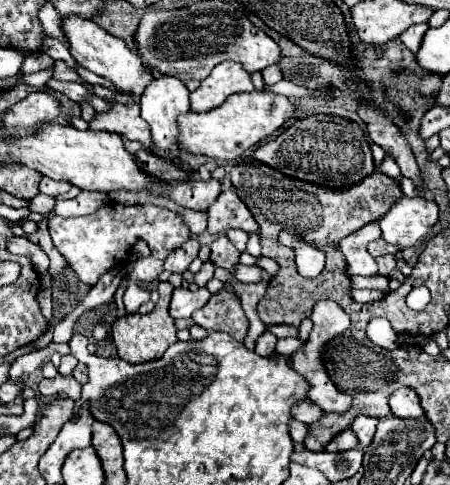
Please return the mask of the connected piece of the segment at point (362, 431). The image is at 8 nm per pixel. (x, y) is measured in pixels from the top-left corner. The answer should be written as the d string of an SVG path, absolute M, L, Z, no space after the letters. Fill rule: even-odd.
M357 417L357 419L353 421L351 429L355 431L355 435L357 435L357 439L359 439L359 445L361 445L363 449L371 445L377 425L379 425L379 419L371 419L371 417Z

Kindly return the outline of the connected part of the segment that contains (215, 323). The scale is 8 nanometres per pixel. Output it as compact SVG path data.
M225 284L223 289L211 296L207 305L193 313L193 321L207 331L225 331L235 341L243 341L249 331L249 321L241 307L239 295L233 295L235 289Z

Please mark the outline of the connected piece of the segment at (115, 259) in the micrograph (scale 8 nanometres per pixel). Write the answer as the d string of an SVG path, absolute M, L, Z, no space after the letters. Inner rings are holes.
M105 205L105 207L99 207L93 215L85 215L85 217L69 217L69 219L63 219L63 217L57 217L57 215L51 215L49 217L49 233L51 233L51 239L57 247L57 251L65 257L65 261L69 263L69 267L75 271L75 275L87 283L87 285L95 285L97 279L109 271L109 269L115 269L117 265L121 265L125 261L125 255L129 253L129 249L135 245L137 239L145 239L153 257L157 259L165 259L169 255L171 249L179 247L183 241L187 241L189 237L189 227L181 221L181 217L165 207L155 207L155 205Z

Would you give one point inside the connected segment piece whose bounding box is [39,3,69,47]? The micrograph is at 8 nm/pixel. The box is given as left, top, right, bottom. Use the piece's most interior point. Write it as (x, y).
(52, 22)

